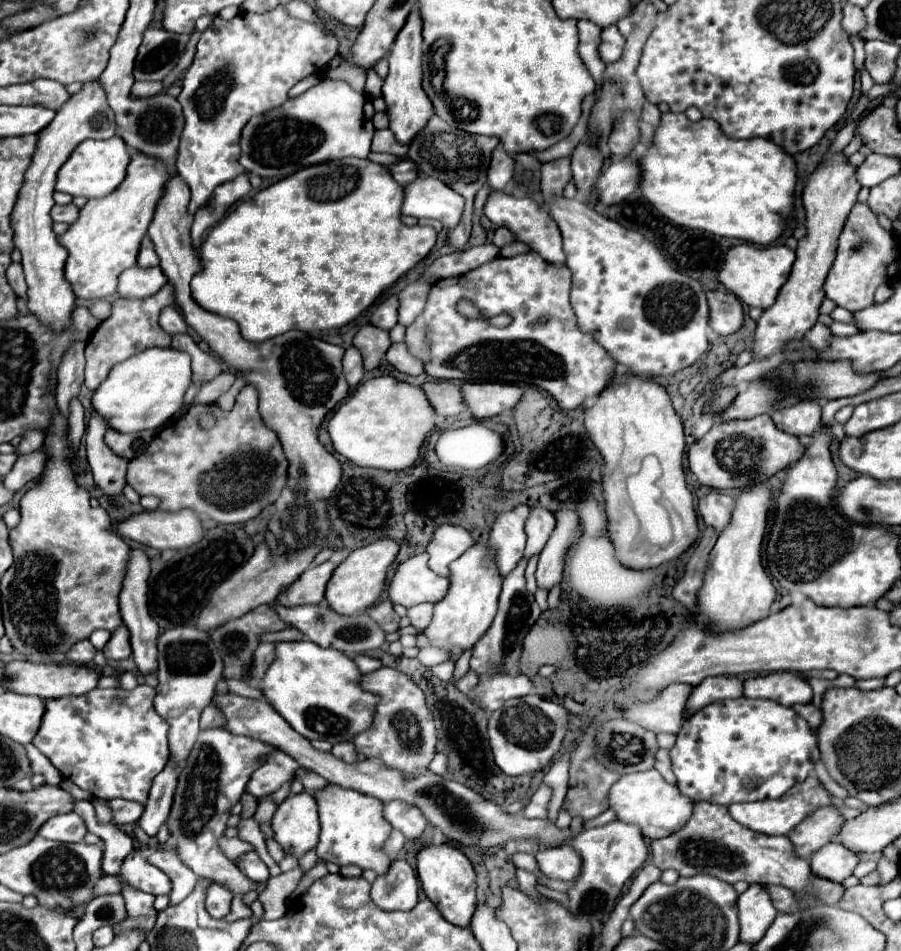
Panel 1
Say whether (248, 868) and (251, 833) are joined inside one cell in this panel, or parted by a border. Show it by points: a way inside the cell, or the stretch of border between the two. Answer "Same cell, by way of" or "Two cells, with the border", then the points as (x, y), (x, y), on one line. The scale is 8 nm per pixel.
Two cells, with the border (254, 850), (258, 853), (260, 859), (262, 859), (262, 861), (265, 864), (267, 864), (270, 872), (270, 877)

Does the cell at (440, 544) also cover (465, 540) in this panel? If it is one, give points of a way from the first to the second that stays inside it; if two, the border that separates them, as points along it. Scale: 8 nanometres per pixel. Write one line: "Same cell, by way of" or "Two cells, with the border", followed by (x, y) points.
Same cell, by way of (452, 539)

